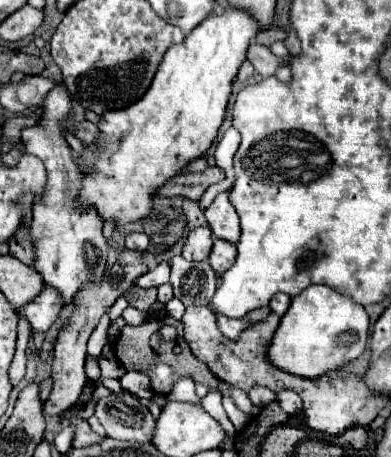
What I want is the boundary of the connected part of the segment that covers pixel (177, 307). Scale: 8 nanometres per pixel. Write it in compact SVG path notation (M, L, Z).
M177 298L171 299L166 305L167 313L174 317L176 320L180 320L185 312L185 305L180 302Z

